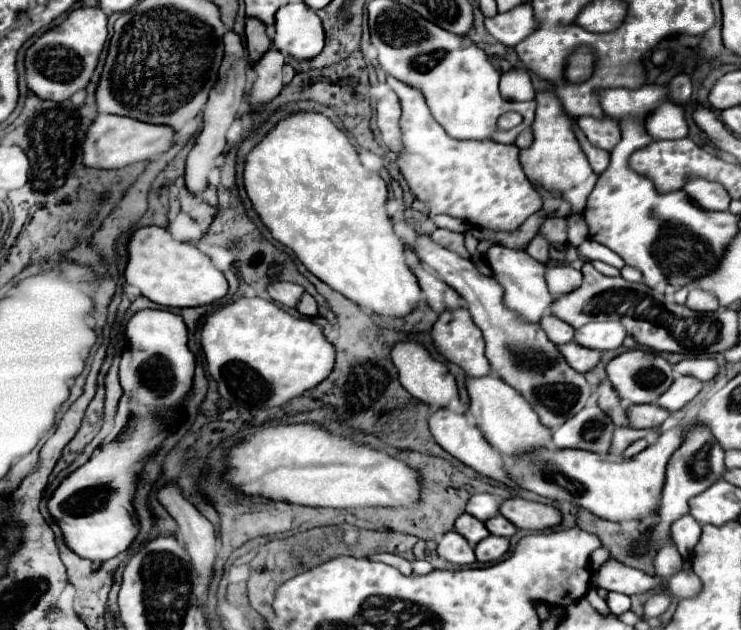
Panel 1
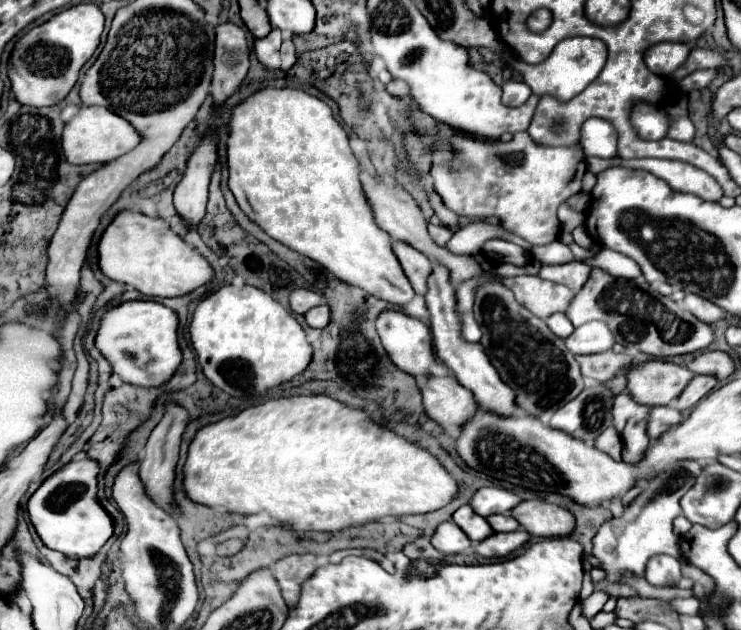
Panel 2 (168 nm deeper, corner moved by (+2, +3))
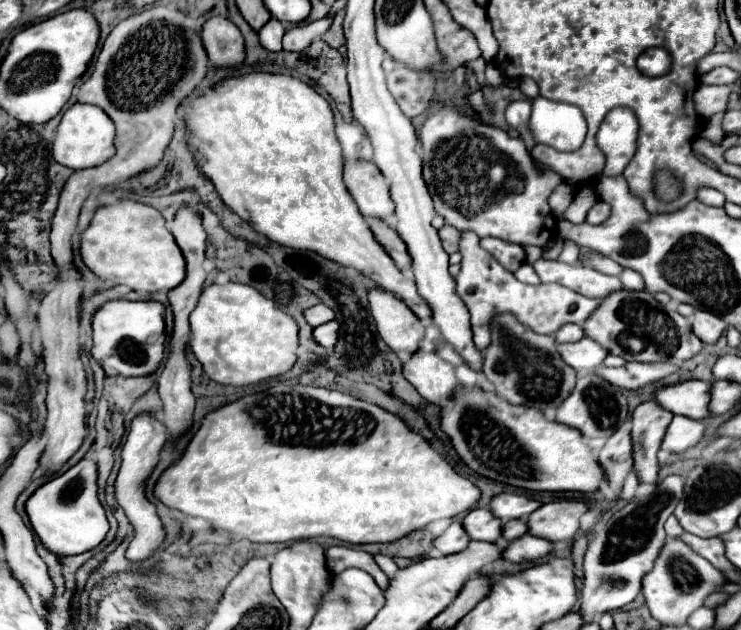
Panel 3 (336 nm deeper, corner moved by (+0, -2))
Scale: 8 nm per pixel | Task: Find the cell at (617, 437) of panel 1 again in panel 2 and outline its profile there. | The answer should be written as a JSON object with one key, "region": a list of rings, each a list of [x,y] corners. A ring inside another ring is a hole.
{"region":[[[614,427],[605,429],[604,433],[596,439],[596,447],[598,447],[600,451],[608,453],[612,459],[618,461],[618,459],[620,459],[620,451],[622,451],[622,441],[620,441],[616,429],[614,429]]]}

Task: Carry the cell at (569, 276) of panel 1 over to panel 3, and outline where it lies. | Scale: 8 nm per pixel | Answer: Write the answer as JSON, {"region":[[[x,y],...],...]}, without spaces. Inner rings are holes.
{"region":[[[536,260],[534,264],[536,274],[544,284],[562,284],[570,290],[586,298],[606,298],[608,294],[622,290],[622,282],[614,276],[606,276],[590,266],[582,264],[564,264],[564,262],[550,262],[550,260]]]}

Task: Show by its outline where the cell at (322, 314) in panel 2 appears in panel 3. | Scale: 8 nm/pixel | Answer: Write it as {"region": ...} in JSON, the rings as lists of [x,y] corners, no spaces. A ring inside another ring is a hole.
{"region":[[[332,320],[332,322],[326,322],[324,326],[318,326],[314,328],[314,338],[318,344],[322,344],[324,348],[332,350],[336,346],[336,340],[338,340],[338,322]]]}

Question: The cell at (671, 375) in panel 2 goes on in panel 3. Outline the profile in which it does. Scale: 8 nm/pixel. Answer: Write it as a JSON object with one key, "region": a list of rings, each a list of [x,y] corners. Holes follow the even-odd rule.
{"region":[[[688,380],[658,390],[656,400],[672,414],[682,414],[692,420],[710,416],[710,384],[702,380]]]}

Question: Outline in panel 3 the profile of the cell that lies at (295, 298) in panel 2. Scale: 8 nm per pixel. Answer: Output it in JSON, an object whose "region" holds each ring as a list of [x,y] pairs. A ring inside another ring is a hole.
{"region":[[[318,304],[318,306],[308,308],[308,310],[304,312],[304,316],[308,318],[308,324],[314,326],[314,328],[320,326],[320,324],[326,324],[326,322],[330,322],[330,320],[336,318],[334,310],[330,310],[326,304]]]}

